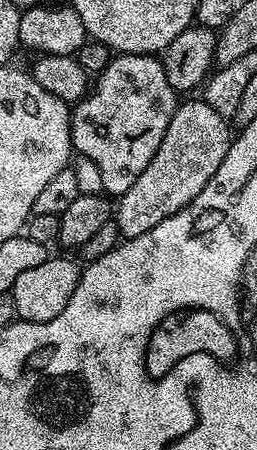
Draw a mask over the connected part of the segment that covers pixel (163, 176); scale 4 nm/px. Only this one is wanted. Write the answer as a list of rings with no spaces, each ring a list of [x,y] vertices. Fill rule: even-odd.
[[[204,100],[179,101],[168,124],[168,132],[164,132],[156,156],[152,156],[152,164],[148,164],[148,168],[136,176],[136,184],[117,199],[116,221],[123,239],[144,236],[144,232],[156,228],[160,220],[180,213],[200,196],[204,184],[216,176],[216,168],[220,168],[224,156],[228,156],[232,141],[230,126],[231,123]]]

